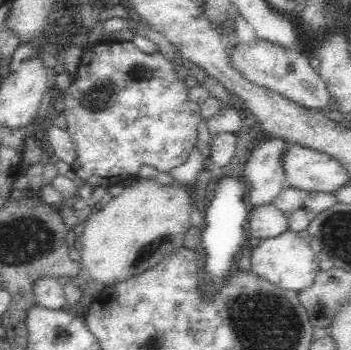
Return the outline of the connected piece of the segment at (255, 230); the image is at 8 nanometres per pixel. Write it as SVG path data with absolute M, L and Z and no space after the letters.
M272 203L251 207L246 228L249 238L260 240L278 237L290 230L285 214Z

